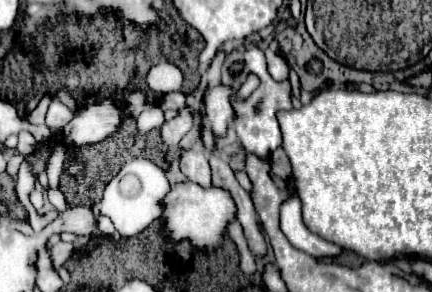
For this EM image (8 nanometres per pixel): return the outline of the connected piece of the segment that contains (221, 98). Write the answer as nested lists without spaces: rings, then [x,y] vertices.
[[[220,84],[212,90],[212,94],[204,102],[204,114],[210,122],[212,134],[216,134],[216,136],[224,136],[226,128],[228,128],[228,122],[234,120],[230,94],[232,94],[232,90],[228,86]]]

